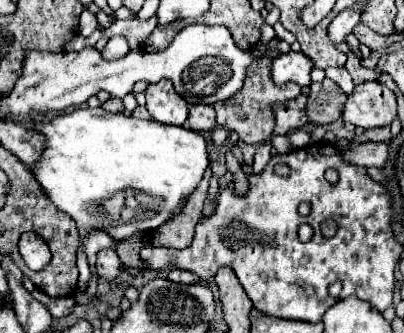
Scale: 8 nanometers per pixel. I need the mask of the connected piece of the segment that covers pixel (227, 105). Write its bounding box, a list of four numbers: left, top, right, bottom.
[213,56,301,144]

